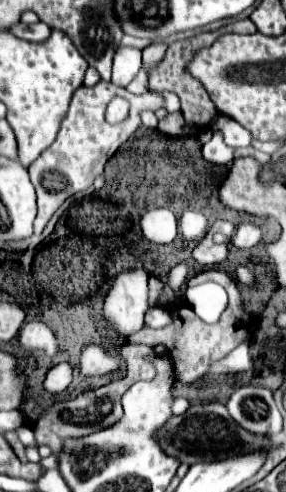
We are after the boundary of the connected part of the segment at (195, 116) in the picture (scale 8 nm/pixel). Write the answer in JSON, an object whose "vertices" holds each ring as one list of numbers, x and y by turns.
{"vertices":[[199,35,199,37,189,37,183,41,175,41,169,49,165,59,151,71,149,75,149,87,155,91,173,91,179,97,181,103,182,114,188,124,198,126,200,128,209,127,213,118,218,114,213,101,211,101,207,91,203,89,203,85,199,85,191,75,187,75,185,65,191,61,193,53,201,47,209,45,209,37,207,35]]}

